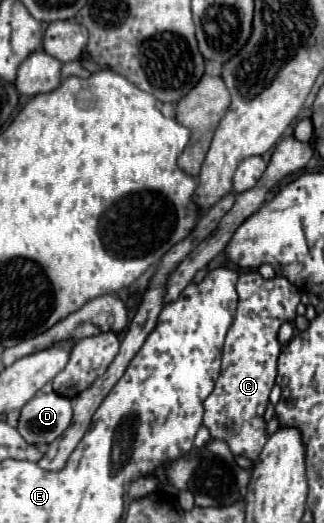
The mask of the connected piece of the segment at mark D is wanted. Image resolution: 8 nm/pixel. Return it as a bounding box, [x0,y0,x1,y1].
[17,392,73,446]

